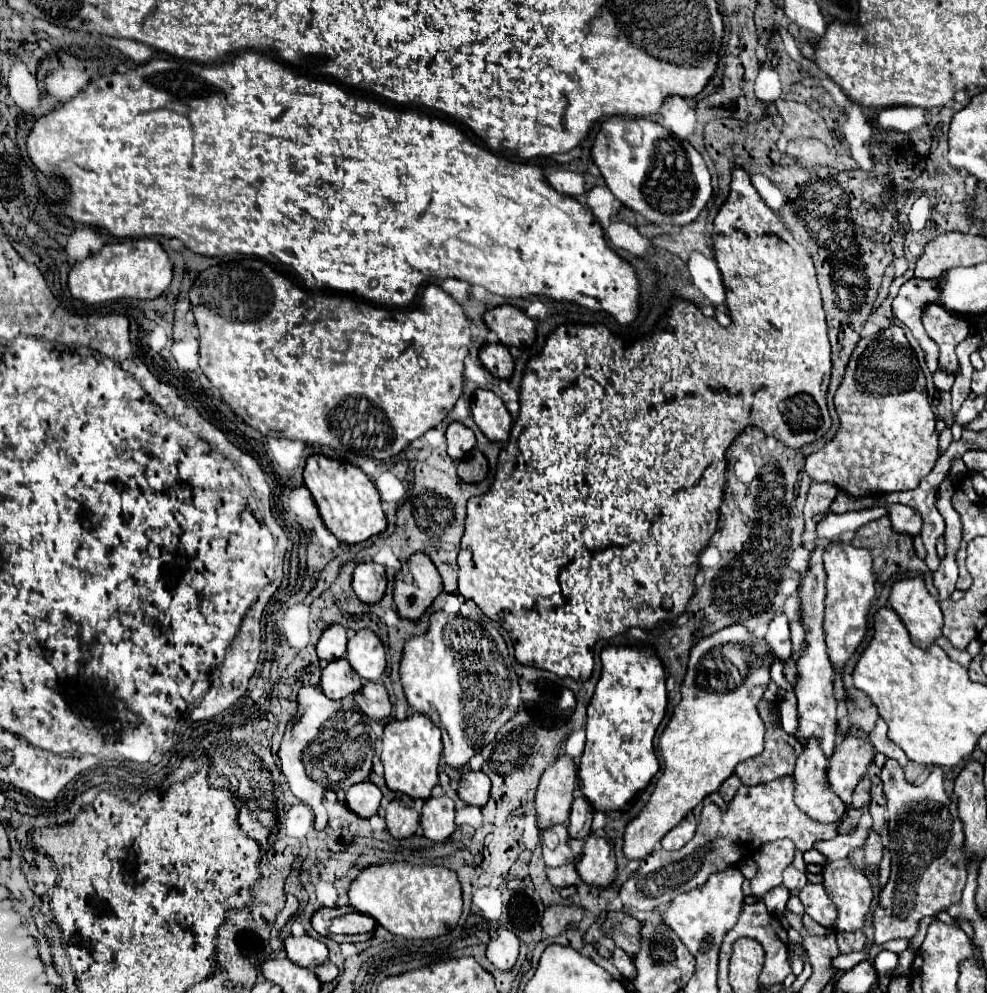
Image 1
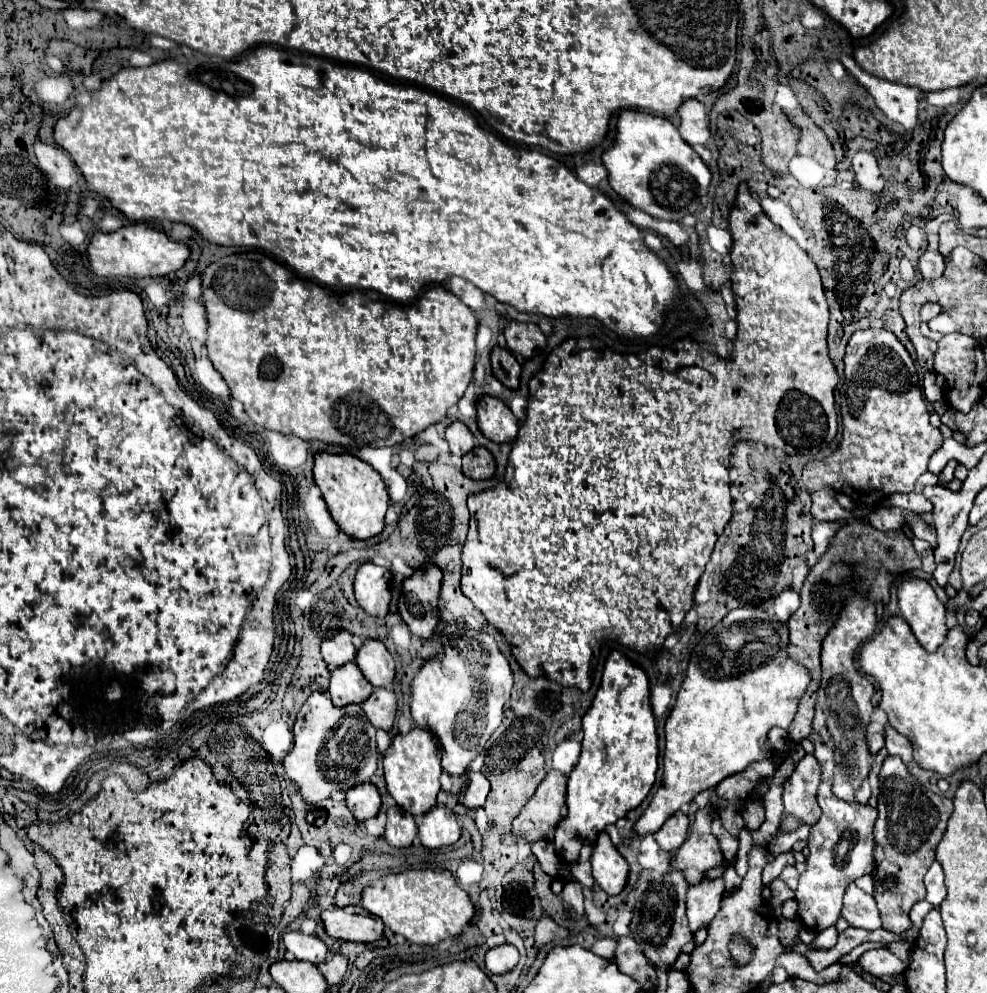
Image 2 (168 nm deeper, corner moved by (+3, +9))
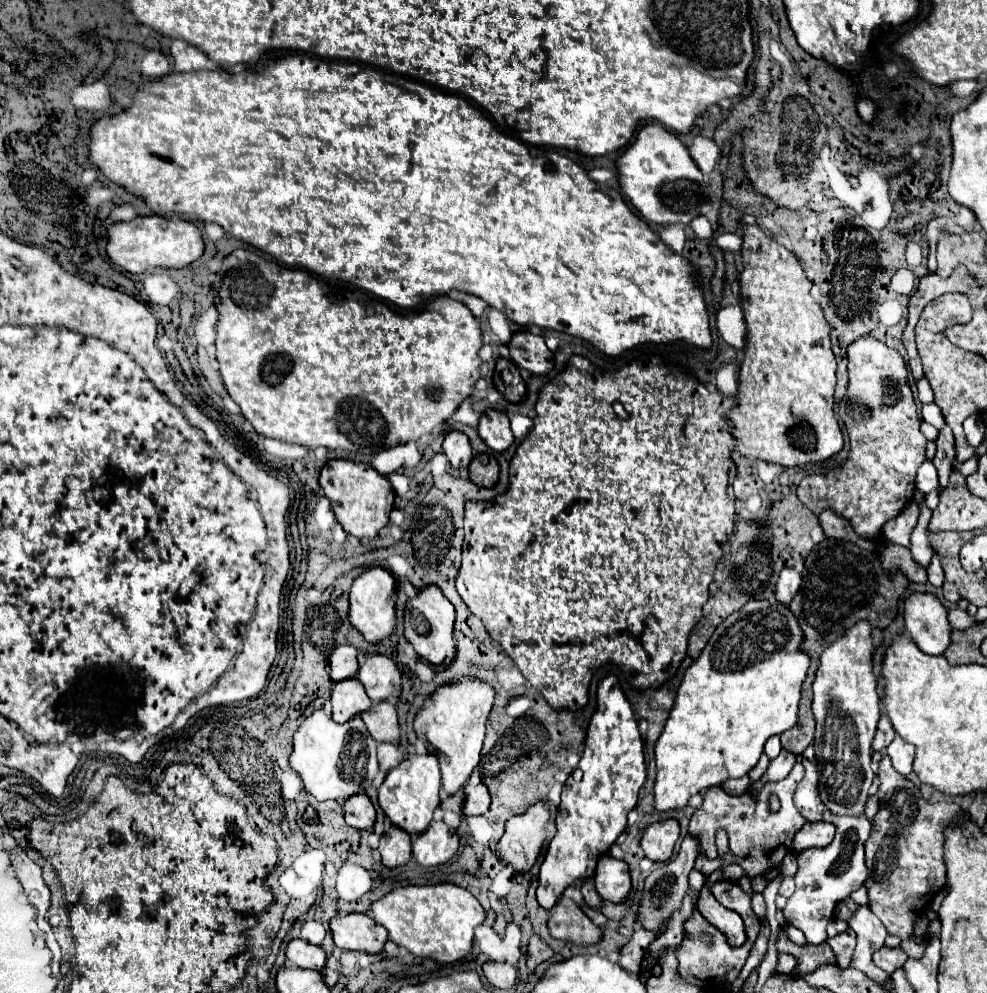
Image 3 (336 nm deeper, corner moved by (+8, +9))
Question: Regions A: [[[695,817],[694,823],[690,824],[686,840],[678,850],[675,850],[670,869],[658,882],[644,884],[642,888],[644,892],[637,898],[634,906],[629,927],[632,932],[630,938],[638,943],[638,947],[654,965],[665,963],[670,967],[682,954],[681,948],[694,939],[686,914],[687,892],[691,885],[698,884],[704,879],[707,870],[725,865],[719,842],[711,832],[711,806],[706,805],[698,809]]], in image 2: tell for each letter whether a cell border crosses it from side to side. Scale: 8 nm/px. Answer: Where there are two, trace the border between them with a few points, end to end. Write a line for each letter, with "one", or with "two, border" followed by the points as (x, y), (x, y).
A: two, border (670, 869), (678, 869), (691, 884)

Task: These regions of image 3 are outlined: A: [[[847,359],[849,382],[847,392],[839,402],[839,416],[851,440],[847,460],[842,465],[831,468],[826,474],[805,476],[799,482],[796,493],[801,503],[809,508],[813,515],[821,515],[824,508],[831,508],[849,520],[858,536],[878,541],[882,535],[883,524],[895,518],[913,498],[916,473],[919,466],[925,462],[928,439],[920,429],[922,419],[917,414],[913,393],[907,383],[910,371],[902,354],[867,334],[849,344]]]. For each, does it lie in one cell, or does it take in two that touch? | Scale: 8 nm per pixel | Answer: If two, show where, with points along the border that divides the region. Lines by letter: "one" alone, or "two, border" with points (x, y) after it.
A: one

